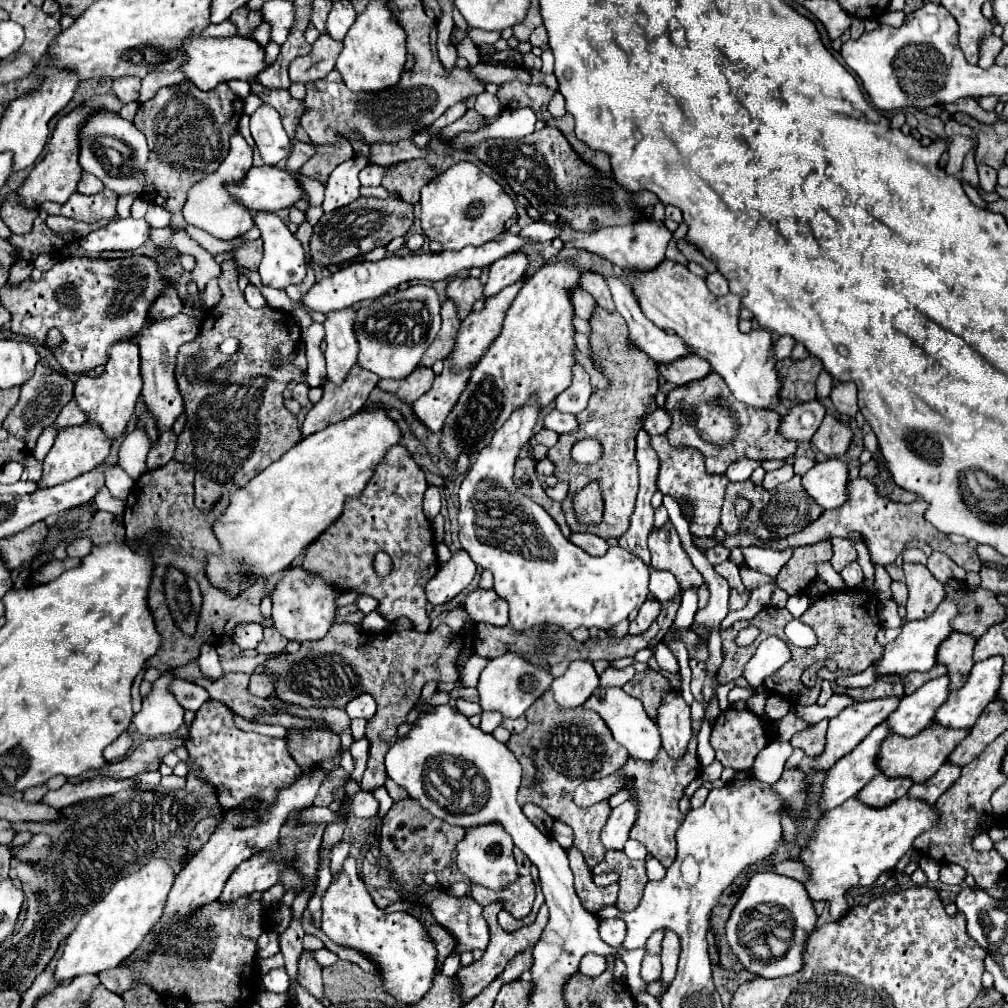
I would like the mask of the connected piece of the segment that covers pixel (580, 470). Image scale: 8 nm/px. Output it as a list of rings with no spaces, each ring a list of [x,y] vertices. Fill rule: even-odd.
[[[597,308],[593,318],[589,320],[593,332],[589,336],[593,354],[601,360],[605,376],[611,378],[611,390],[597,390],[589,406],[577,416],[579,430],[571,434],[561,434],[559,442],[549,450],[549,460],[555,462],[555,476],[569,484],[569,496],[563,502],[563,512],[567,518],[567,524],[573,532],[593,532],[601,538],[619,538],[629,528],[629,516],[635,508],[635,498],[639,490],[639,476],[637,476],[637,460],[635,460],[635,436],[641,430],[641,420],[657,408],[655,394],[657,394],[657,362],[651,360],[645,352],[639,352],[637,348],[629,346],[627,342],[627,326],[625,320],[619,316],[619,312],[607,312],[603,308]],[[577,436],[583,438],[597,438],[603,444],[603,458],[599,464],[583,466],[571,460],[571,446],[577,442]],[[589,482],[599,482],[605,512],[603,520],[599,524],[581,524],[577,522],[577,514],[573,510],[571,498],[579,490],[585,488]]]

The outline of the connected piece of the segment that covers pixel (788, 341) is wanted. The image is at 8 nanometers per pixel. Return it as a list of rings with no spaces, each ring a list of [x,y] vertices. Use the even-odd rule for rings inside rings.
[[[789,336],[779,338],[779,340],[775,342],[775,346],[773,346],[773,354],[775,354],[775,358],[777,358],[777,360],[785,360],[785,358],[789,358],[793,346],[795,346],[793,338],[789,338]]]

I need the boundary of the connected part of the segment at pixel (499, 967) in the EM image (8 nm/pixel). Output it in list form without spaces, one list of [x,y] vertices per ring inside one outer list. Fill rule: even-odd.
[[[499,900],[483,908],[483,916],[485,916],[485,920],[487,920],[487,924],[489,924],[489,930],[491,930],[491,942],[489,942],[481,960],[477,960],[477,962],[473,962],[471,966],[465,966],[465,968],[461,968],[461,970],[457,972],[457,978],[459,978],[459,982],[461,982],[461,986],[463,986],[463,992],[465,992],[465,994],[463,994],[463,996],[465,996],[465,1002],[471,1000],[473,996],[477,996],[485,986],[489,986],[489,982],[503,972],[505,964],[507,964],[515,954],[519,954],[519,952],[531,948],[531,946],[539,940],[539,936],[541,936],[545,924],[547,924],[547,918],[549,918],[549,910],[547,910],[545,906],[541,906],[541,910],[537,912],[537,918],[535,918],[533,924],[523,926],[521,930],[515,930],[515,932],[505,932],[505,930],[499,926],[499,922],[497,922],[497,914],[499,914],[499,910],[502,910],[502,908],[503,904],[501,904]]]

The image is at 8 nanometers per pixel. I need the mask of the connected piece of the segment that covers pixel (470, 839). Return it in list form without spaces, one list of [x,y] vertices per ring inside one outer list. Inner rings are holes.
[[[487,824],[487,826],[475,826],[465,830],[465,838],[457,846],[457,862],[461,872],[467,876],[471,884],[489,888],[489,890],[501,890],[519,876],[519,868],[513,856],[513,842],[505,834],[505,830],[497,824]],[[491,850],[497,850],[495,856],[491,856]]]

